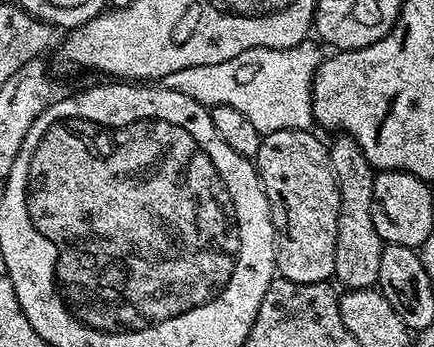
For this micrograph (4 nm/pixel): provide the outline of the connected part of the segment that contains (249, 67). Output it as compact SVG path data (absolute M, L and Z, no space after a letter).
M307 37L300 45L288 49L257 47L240 53L240 57L220 61L220 65L180 69L166 76L164 86L176 93L184 93L184 97L192 97L192 101L207 109L228 105L244 113L259 133L283 129L305 131L314 123L312 85L323 58L323 48L313 38Z

